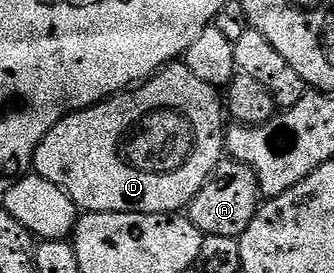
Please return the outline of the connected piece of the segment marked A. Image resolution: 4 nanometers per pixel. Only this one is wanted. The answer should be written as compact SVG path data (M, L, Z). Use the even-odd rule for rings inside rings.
M224 160L209 176L205 188L193 196L185 217L205 236L225 236L238 239L249 228L253 216L261 205L261 191L257 176L245 164Z

